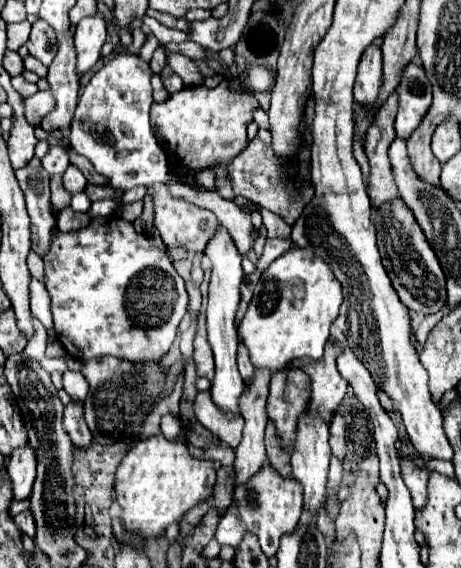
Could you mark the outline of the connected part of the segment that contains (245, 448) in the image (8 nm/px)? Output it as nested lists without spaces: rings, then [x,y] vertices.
[[[257,369],[253,383],[249,387],[245,387],[245,393],[241,395],[241,415],[245,419],[245,427],[243,427],[243,439],[239,443],[239,447],[235,449],[235,463],[233,463],[233,473],[235,473],[235,487],[237,485],[245,485],[247,481],[251,481],[253,473],[257,473],[261,469],[261,465],[267,463],[265,457],[265,425],[267,425],[267,413],[265,413],[265,399],[269,393],[269,377],[271,373],[265,369]]]

